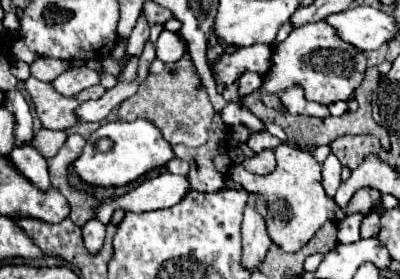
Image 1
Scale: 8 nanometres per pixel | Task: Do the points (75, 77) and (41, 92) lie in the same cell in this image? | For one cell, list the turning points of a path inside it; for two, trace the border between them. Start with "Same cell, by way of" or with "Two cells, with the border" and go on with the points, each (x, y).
Two cells, with the border (53, 84), (54, 88), (65, 97), (75, 96), (82, 92), (82, 90), (94, 86)

